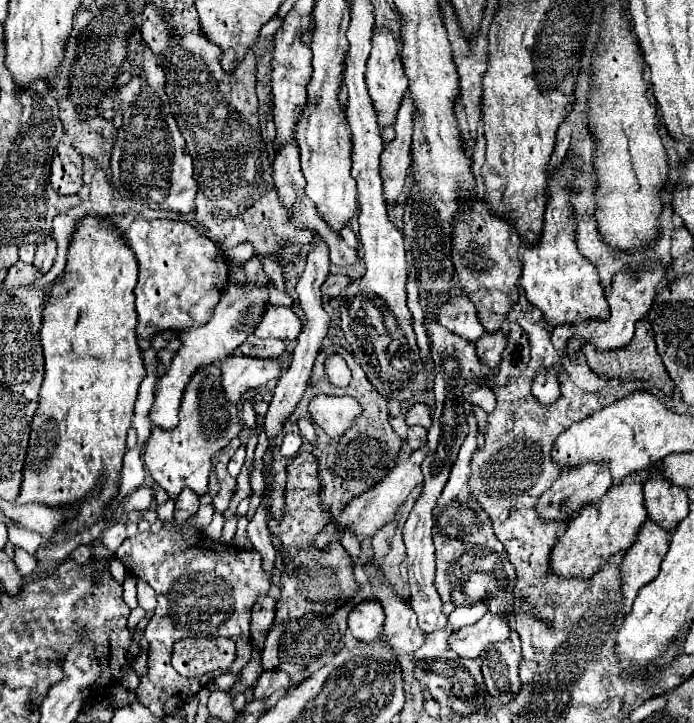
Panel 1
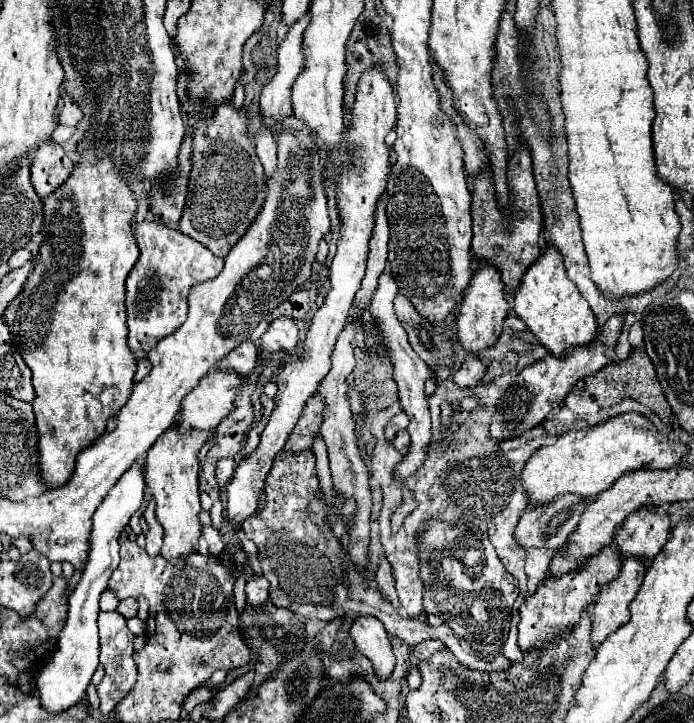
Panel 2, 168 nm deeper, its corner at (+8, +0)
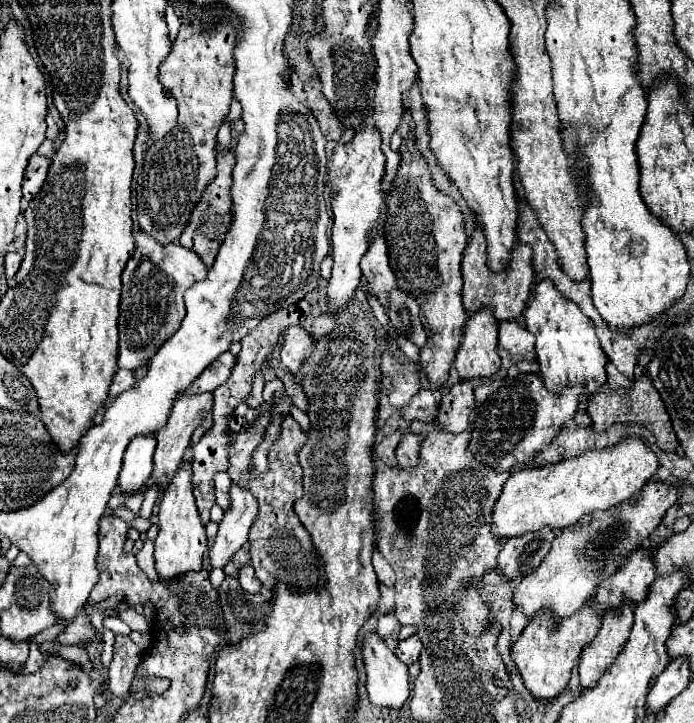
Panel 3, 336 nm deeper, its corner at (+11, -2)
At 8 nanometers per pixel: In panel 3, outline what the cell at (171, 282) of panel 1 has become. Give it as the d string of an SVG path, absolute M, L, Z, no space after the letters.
M137 231L135 233L135 253L127 261L127 267L123 271L123 289L121 289L121 315L119 315L119 355L117 355L117 367L135 371L137 367L145 367L149 359L157 353L161 343L169 339L181 325L185 317L185 305L183 305L183 291L189 289L195 281L205 279L207 267L197 259L197 255L177 243L159 245L151 235Z

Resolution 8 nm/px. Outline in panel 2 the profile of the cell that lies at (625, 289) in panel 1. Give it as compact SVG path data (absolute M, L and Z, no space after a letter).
M616 313L608 319L608 323L600 329L602 339L594 339L590 345L580 345L564 353L562 357L554 357L548 353L542 361L536 361L528 367L522 369L520 377L512 383L512 387L500 397L498 401L498 411L492 417L490 423L490 433L496 439L508 439L508 437L522 437L526 435L532 427L542 423L550 411L562 403L562 399L588 375L596 373L604 365L610 363L606 357L608 349L616 349L616 339L620 337L620 331L624 327L624 313Z

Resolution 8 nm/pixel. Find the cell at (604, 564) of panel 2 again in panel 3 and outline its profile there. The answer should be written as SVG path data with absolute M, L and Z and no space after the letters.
M589 601L577 615L565 619L565 623L561 623L561 627L557 627L555 633L549 631L549 623L545 623L545 619L533 619L533 623L529 623L523 629L523 633L511 649L511 657L533 699L537 699L539 703L549 703L567 689L571 671L575 665L579 665L583 647L595 639L601 621L603 617L593 615L593 605Z

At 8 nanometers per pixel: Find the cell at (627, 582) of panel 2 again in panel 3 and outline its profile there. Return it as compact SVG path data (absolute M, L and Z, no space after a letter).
M625 603L621 611L609 611L603 617L603 625L579 663L579 679L583 689L593 689L603 673L615 663L633 627L631 603Z

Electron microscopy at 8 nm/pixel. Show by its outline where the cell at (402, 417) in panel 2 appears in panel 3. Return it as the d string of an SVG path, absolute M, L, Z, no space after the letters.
M395 431L395 433L391 433L391 435L387 435L379 445L377 445L377 455L379 455L379 459L383 461L383 463L387 463L389 467L399 467L399 463L397 463L397 459L395 459L395 449L397 449L397 443L401 441L401 433L399 431Z

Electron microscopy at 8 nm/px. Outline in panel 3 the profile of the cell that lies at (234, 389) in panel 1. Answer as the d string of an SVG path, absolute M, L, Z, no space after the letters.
M205 393L205 395L181 395L181 397L173 403L173 409L171 409L171 413L169 413L167 423L157 431L157 449L155 449L155 459L153 459L153 463L155 463L155 465L153 465L153 473L151 473L151 477L147 479L147 483L145 483L139 491L149 489L151 485L165 489L165 487L171 483L173 475L177 473L177 469L179 469L179 465L181 465L183 453L185 453L185 449L187 449L189 443L191 443L191 433L193 433L193 429L195 429L197 425L201 425L203 415L205 415L211 407L213 407L213 395L211 395L211 393Z

